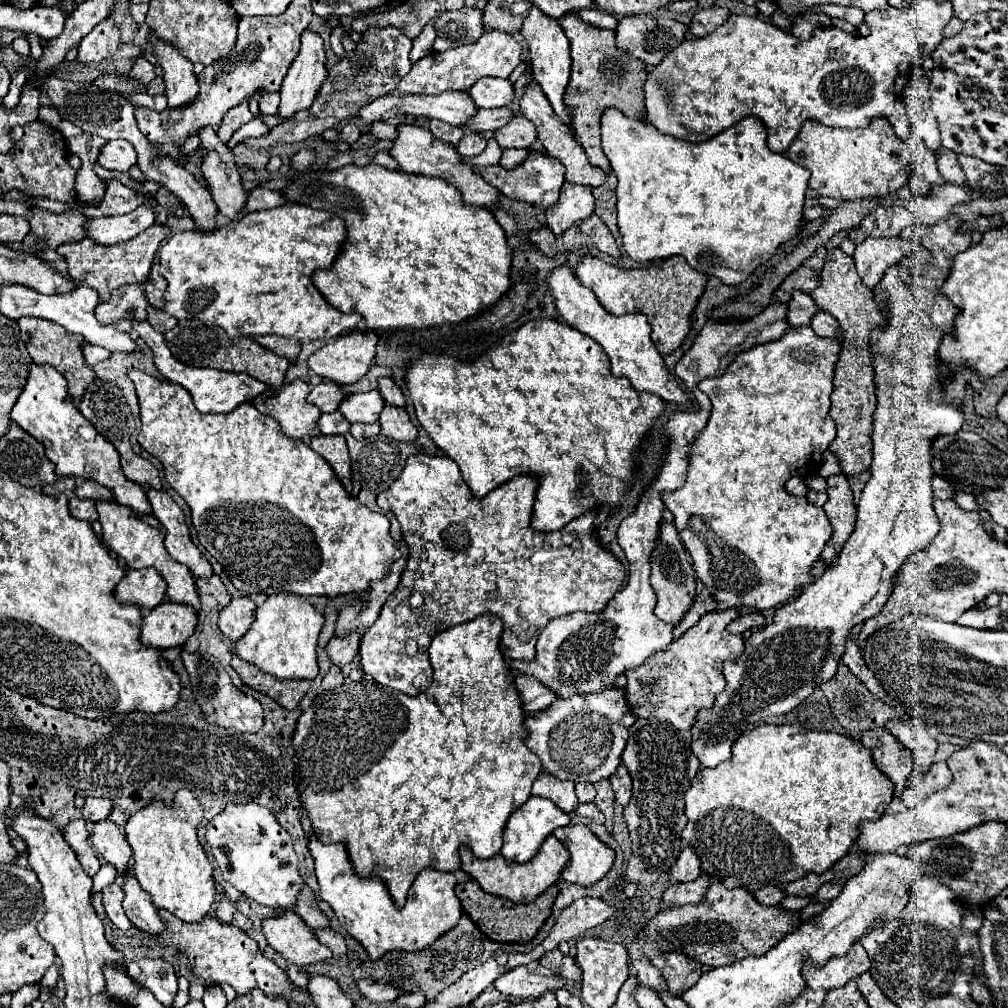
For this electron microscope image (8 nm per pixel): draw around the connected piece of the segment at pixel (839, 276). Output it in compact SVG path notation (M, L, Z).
M834 249L822 271L820 271L820 285L810 293L816 305L834 315L840 323L840 329L844 333L844 339L840 341L842 351L834 369L834 391L832 391L832 407L830 407L830 417L836 423L836 439L830 443L830 451L836 455L840 461L842 475L858 477L860 473L870 469L872 461L872 441L870 441L870 431L872 431L872 415L876 411L876 383L874 383L874 343L872 343L872 329L878 327L880 323L884 325L886 315L880 311L878 303L874 301L874 291L862 285L860 275L856 273L854 259L848 257L842 249Z

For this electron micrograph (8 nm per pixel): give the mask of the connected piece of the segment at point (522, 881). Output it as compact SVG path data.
M550 835L542 843L538 853L528 863L514 863L504 859L502 855L494 855L490 859L478 859L466 845L460 847L460 857L462 857L462 871L474 877L486 893L506 897L514 903L532 903L540 893L544 893L550 885L554 885L560 879L562 869L568 863L568 851L554 835Z

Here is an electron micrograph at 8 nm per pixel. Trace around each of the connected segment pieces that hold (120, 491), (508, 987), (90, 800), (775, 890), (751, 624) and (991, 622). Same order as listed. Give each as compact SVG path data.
M30 365L26 385L16 401L16 405L10 411L10 419L18 423L26 433L30 433L36 441L44 445L46 457L54 461L56 475L58 477L82 477L82 479L94 479L96 483L108 487L114 493L114 501L120 505L126 505L140 513L152 513L152 507L146 499L146 493L140 485L134 485L128 481L120 469L120 455L116 449L100 435L96 435L92 441L84 441L78 435L78 427L84 425L82 413L76 409L72 397L66 389L66 379L50 365Z
M516 967L494 981L494 987L506 997L540 999L546 991L564 989L566 981L560 977L544 977L532 973L528 967Z
M86 797L86 803L84 803L84 809L82 809L82 819L90 821L90 823L96 823L96 821L102 821L110 815L110 809L112 809L112 801L108 799L94 799L94 797Z
M766 885L764 889L758 889L754 895L762 905L778 905L786 897L786 893L778 885Z
M746 613L746 615L740 615L736 621L732 621L728 625L728 631L730 633L744 633L748 629L758 629L762 625L764 625L762 613Z
M988 607L988 609L970 609L966 611L958 623L974 629L996 629L1000 625L1002 611L1000 607Z

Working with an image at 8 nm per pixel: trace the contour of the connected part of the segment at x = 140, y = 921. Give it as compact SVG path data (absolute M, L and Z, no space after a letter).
M130 873L128 877L122 879L124 881L124 913L126 917L132 921L132 925L144 933L150 935L158 935L164 931L164 923L158 917L156 907L152 905L148 893L144 893L144 889L138 885L136 877Z

